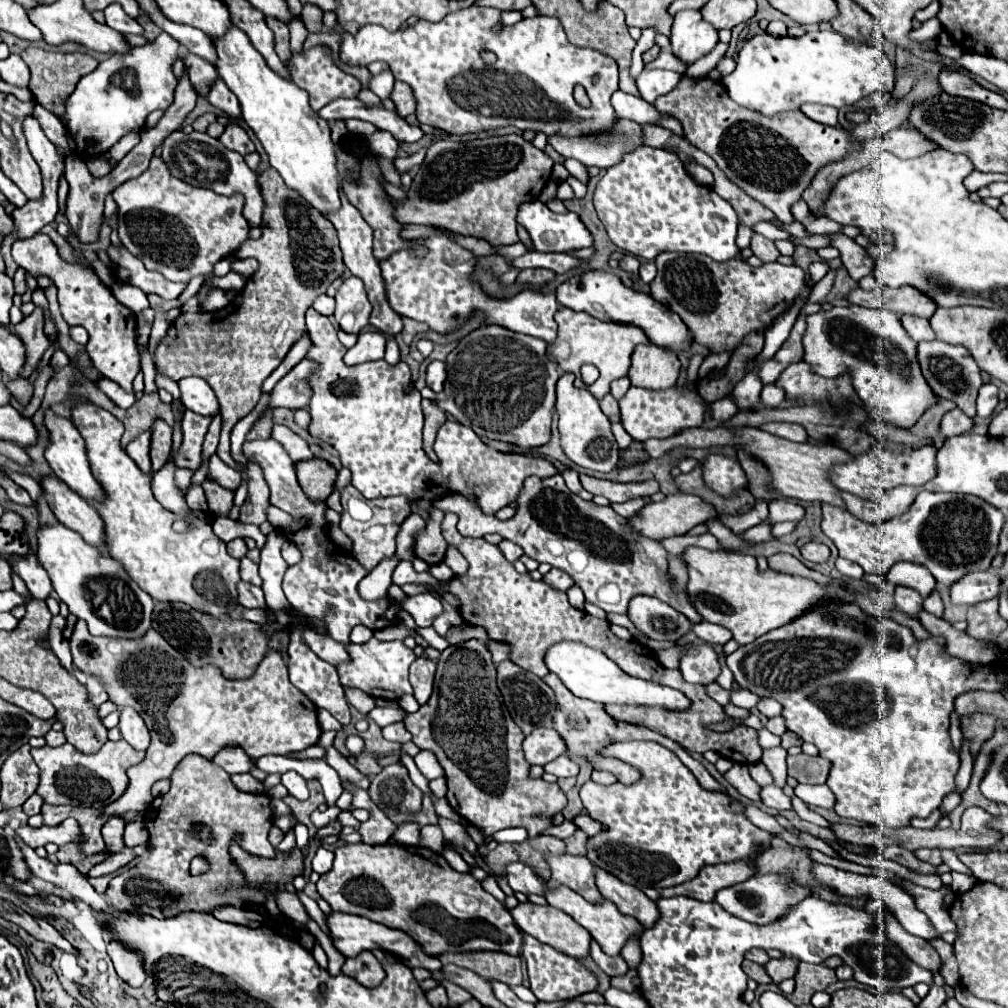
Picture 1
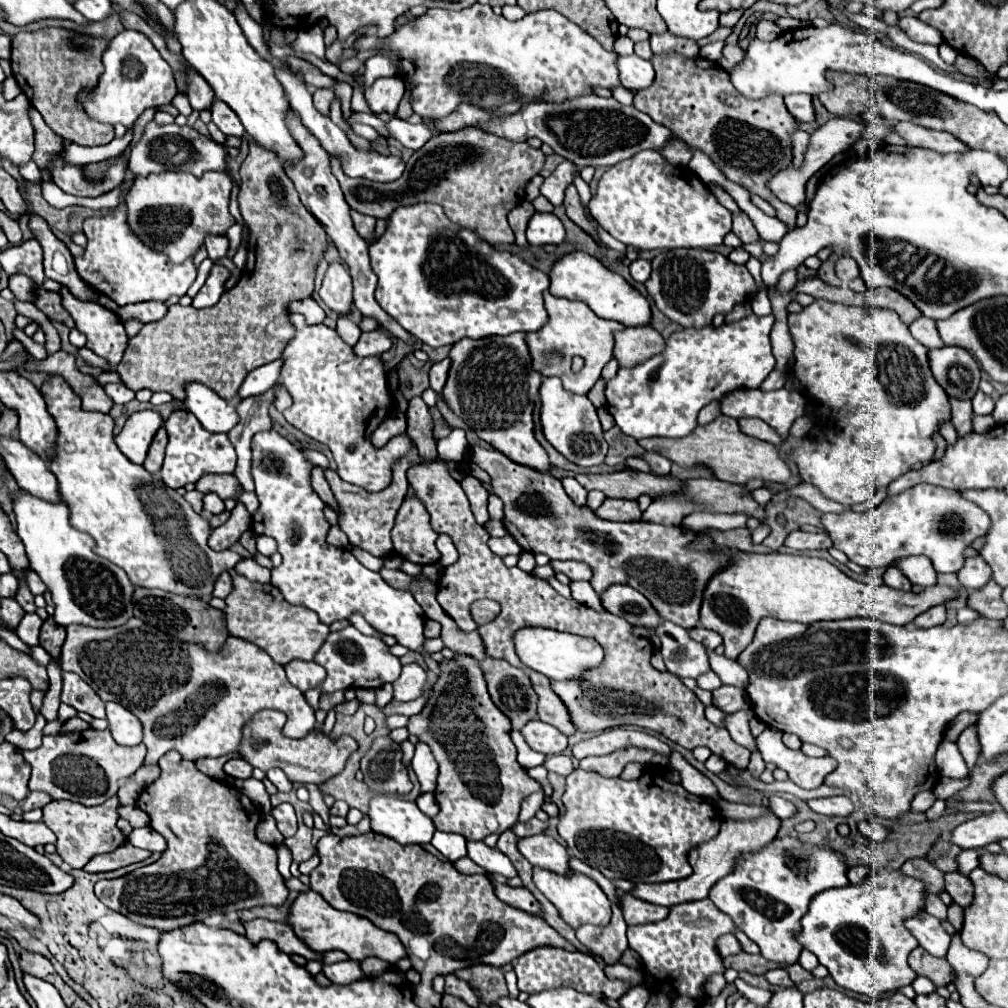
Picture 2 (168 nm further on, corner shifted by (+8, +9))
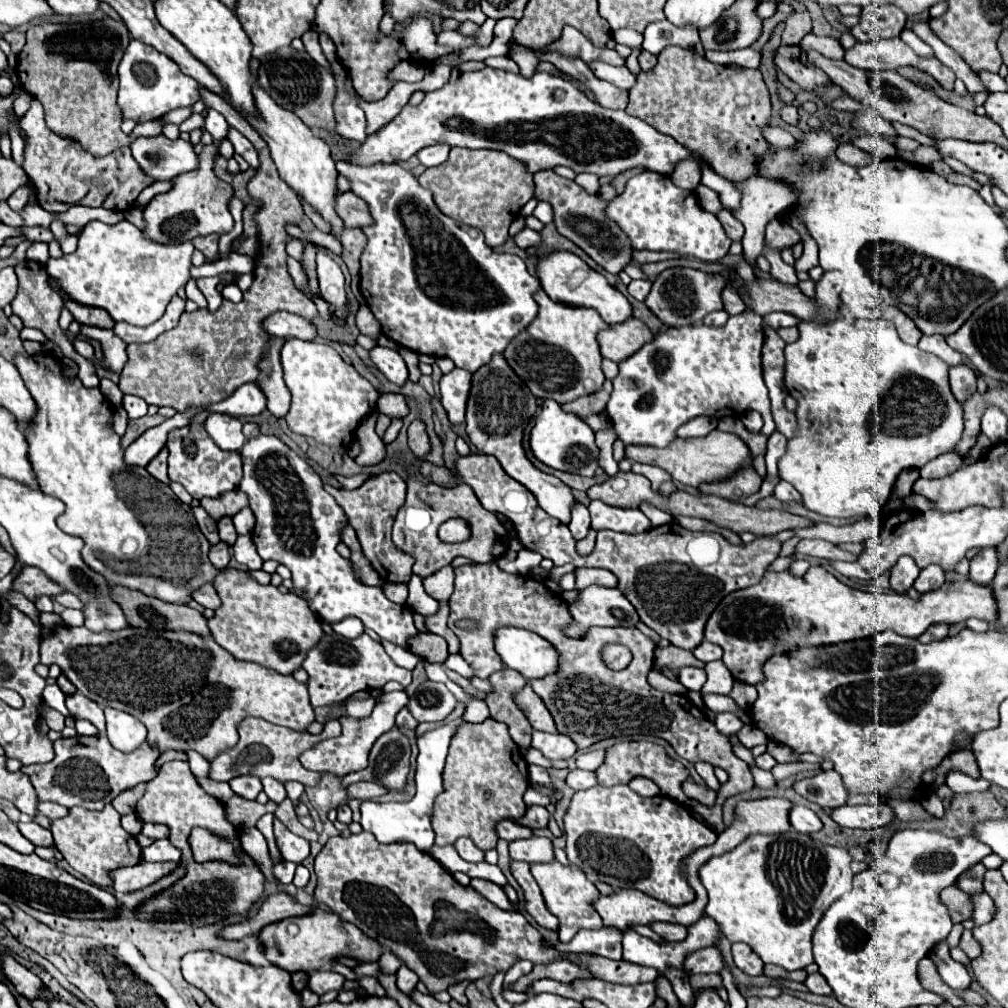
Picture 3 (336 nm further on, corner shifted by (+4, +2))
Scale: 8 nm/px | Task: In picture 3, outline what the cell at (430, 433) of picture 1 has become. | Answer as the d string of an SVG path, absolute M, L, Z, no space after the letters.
M415 419L409 429L407 429L407 435L409 435L409 449L417 455L417 457L425 457L429 455L431 451L431 441L429 441L429 435L425 431L425 423L421 419Z

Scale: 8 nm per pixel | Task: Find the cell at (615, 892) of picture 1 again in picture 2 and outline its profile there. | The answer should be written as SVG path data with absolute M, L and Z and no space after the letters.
M623 894L621 896L621 910L623 910L625 922L629 926L633 926L633 924L649 924L653 920L659 922L659 920L665 920L667 914L669 914L667 908L637 900L631 894Z

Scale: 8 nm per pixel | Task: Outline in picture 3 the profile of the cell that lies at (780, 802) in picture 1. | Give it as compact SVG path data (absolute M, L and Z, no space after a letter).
M793 805L791 807L791 811L789 811L789 823L799 833L815 833L815 831L819 831L823 827L819 817L811 809L801 807L801 805Z

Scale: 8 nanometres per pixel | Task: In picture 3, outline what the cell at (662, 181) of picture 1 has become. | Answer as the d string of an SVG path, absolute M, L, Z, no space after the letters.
M643 171L635 177L631 177L625 185L625 191L607 203L605 217L623 229L623 233L629 237L633 249L693 255L693 257L703 259L703 261L719 261L729 253L731 239L725 235L721 221L713 213L707 213L707 211L701 209L693 191L683 191L667 175L659 175L659 173L653 173L653 171Z

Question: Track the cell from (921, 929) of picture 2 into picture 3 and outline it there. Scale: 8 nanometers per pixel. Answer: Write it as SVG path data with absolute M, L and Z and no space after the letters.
M939 941L933 951L929 953L929 959L935 963L941 979L953 987L953 989L967 989L971 983L971 975L967 971L965 965L957 963L951 955L949 955L949 945L947 941Z

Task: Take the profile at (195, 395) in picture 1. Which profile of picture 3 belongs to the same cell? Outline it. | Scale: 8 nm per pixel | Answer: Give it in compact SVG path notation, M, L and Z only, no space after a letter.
M209 413L207 419L205 419L205 431L209 433L209 437L223 449L223 451L239 451L245 443L245 437L243 437L243 431L241 431L243 423L237 419L237 417L231 417L231 415L225 415L225 413Z

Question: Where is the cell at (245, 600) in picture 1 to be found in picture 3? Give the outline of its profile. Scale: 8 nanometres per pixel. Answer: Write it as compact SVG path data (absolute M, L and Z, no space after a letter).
M211 583L203 585L201 589L197 589L197 591L193 593L193 599L195 599L197 603L201 603L203 607L209 607L209 609L219 609L219 605L221 605L219 593L215 591L215 587L213 587Z

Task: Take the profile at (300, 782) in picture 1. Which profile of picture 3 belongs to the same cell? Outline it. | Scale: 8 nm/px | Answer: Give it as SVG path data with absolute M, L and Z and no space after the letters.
M271 777L263 779L263 789L265 789L267 797L269 797L271 801L275 801L275 803L281 803L283 799L287 799L285 785L283 785L283 783L279 783L279 781L275 781L275 779L271 779Z

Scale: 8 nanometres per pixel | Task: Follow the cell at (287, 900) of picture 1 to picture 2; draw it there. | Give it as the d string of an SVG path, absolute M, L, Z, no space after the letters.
M167 752L159 760L159 768L161 776L141 792L137 806L149 814L151 828L167 840L167 850L157 862L143 866L129 876L97 882L95 896L113 912L123 914L137 924L155 926L161 930L187 926L195 922L195 918L205 918L207 912L231 914L263 904L281 906L287 900L289 890L277 870L275 848L255 836L261 810L237 788L229 788L227 784L205 776L193 762L183 760L177 752Z

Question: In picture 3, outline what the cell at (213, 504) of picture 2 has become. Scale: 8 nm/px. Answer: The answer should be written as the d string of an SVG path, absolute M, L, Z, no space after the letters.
M221 517L219 521L217 521L217 529L219 529L219 537L221 537L221 541L225 541L225 543L229 543L229 545L233 545L235 543L235 539L237 539L237 531L235 531L235 527L233 527L233 521L231 521L231 517Z

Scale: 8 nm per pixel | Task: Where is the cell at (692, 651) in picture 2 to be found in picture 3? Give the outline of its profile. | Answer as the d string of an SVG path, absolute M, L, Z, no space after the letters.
M681 667L679 669L679 681L683 687L699 691L705 683L705 671L701 667Z

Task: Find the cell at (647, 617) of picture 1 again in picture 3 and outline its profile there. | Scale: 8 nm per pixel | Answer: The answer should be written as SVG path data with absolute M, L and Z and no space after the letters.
M587 587L579 599L569 605L573 625L565 631L569 637L581 637L589 627L635 627L639 615L619 589Z

